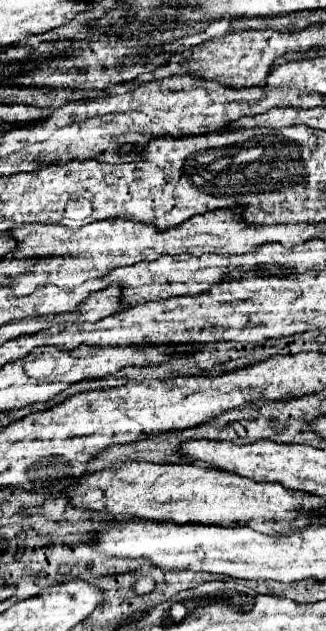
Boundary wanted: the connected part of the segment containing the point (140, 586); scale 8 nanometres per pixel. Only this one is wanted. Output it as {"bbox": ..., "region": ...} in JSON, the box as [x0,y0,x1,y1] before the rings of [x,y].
{"bbox":[131,578,155,596],"region":[[[139,578],[131,588],[133,588],[133,592],[135,592],[137,596],[149,594],[149,592],[153,592],[153,588],[155,588],[155,580],[153,580],[153,578]]]}

